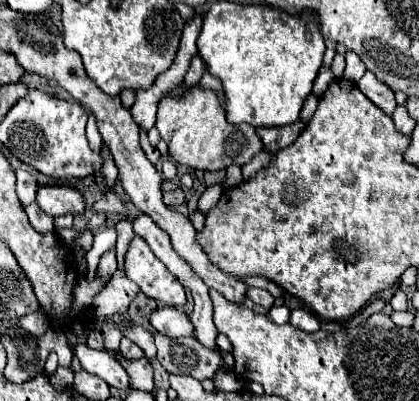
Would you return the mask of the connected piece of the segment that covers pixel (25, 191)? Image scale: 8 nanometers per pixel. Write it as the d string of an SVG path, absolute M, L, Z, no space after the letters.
M23 169L17 171L17 195L19 195L19 201L23 205L29 205L29 203L35 201L37 187L39 187L37 185L37 179L31 173L27 173Z

